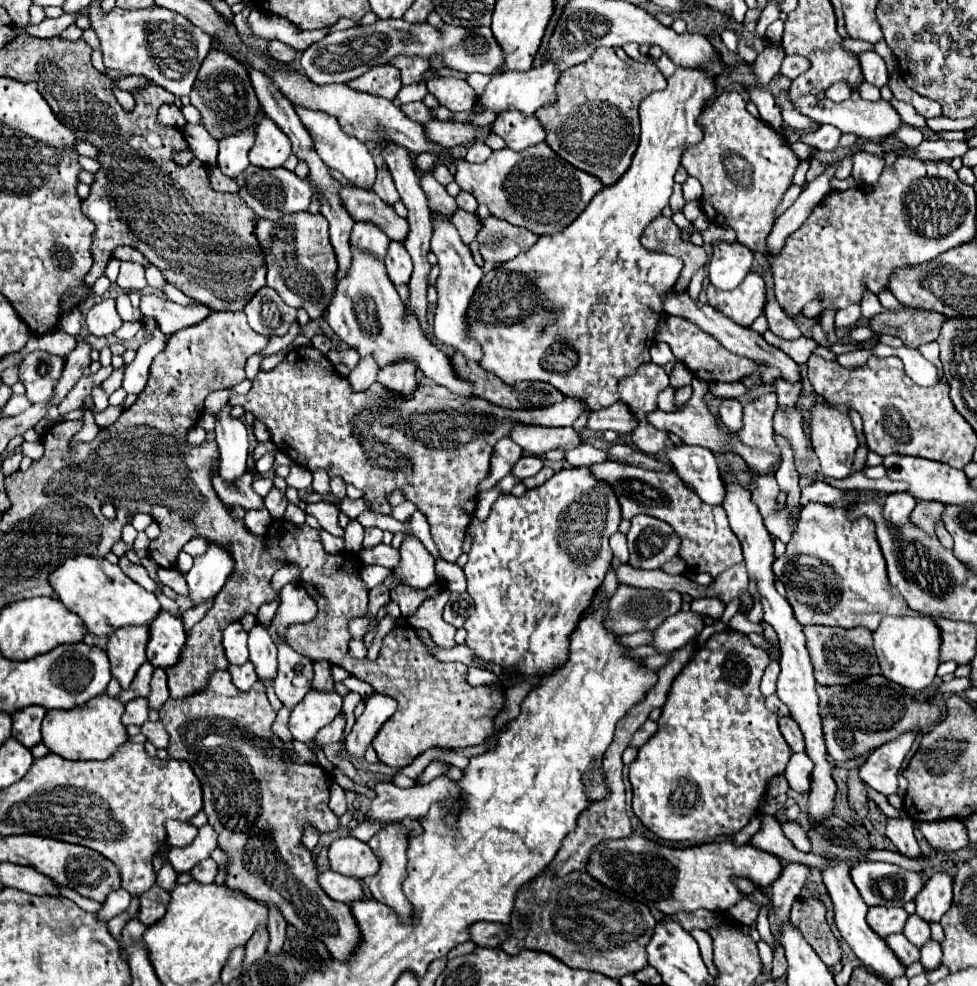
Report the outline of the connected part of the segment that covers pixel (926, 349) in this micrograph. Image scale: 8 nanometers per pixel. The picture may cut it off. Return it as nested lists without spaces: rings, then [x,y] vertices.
[[[931,342],[931,344],[923,344],[923,346],[919,346],[919,352],[921,352],[929,362],[933,362],[937,368],[941,368],[939,346],[937,346],[937,342]]]

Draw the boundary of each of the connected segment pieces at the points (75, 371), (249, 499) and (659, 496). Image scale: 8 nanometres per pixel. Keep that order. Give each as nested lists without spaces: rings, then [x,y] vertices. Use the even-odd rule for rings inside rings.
[[[79,342],[77,348],[65,358],[63,372],[53,388],[53,400],[51,400],[53,404],[59,404],[71,392],[71,388],[77,384],[77,380],[83,376],[83,368],[91,364],[89,352],[91,352],[91,346],[85,342]]]
[[[243,474],[239,478],[239,482],[227,486],[227,482],[224,482],[219,475],[212,478],[212,486],[215,488],[215,492],[219,494],[219,498],[227,504],[227,506],[245,506],[247,510],[251,508],[261,508],[263,506],[263,498],[259,494],[255,494],[255,490],[251,488],[251,474]]]
[[[613,460],[591,466],[591,472],[595,478],[605,480],[613,486],[625,520],[631,520],[635,514],[649,514],[673,526],[675,534],[681,538],[679,556],[685,560],[691,572],[707,572],[715,580],[717,574],[727,570],[727,566],[743,562],[741,544],[729,528],[725,510],[721,506],[707,506],[693,490],[683,484],[683,480],[677,478],[675,472],[657,474],[653,470],[633,468]]]

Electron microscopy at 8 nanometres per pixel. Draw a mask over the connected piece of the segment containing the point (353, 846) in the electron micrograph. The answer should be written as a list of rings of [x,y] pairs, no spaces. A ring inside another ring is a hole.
[[[351,836],[331,842],[329,862],[331,870],[359,880],[373,876],[379,870],[379,858],[373,854],[373,850],[365,842]]]

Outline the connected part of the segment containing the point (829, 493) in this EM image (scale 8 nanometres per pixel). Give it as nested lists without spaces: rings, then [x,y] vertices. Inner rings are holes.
[[[813,482],[811,486],[803,488],[801,490],[801,498],[799,498],[799,504],[801,506],[807,506],[809,502],[819,502],[819,504],[831,504],[839,498],[843,498],[845,492],[839,490],[839,488],[833,488],[825,482]]]

